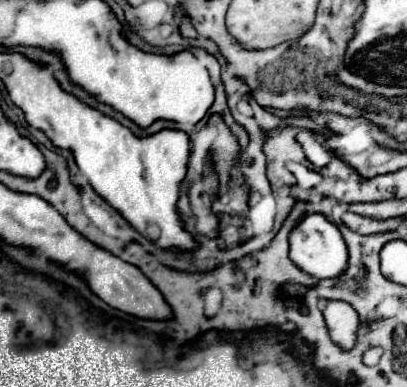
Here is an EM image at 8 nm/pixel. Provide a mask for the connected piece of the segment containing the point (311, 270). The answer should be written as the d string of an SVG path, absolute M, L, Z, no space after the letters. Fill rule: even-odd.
M308 214L290 234L290 260L314 278L338 278L348 266L348 250L336 224L328 222L322 214Z

